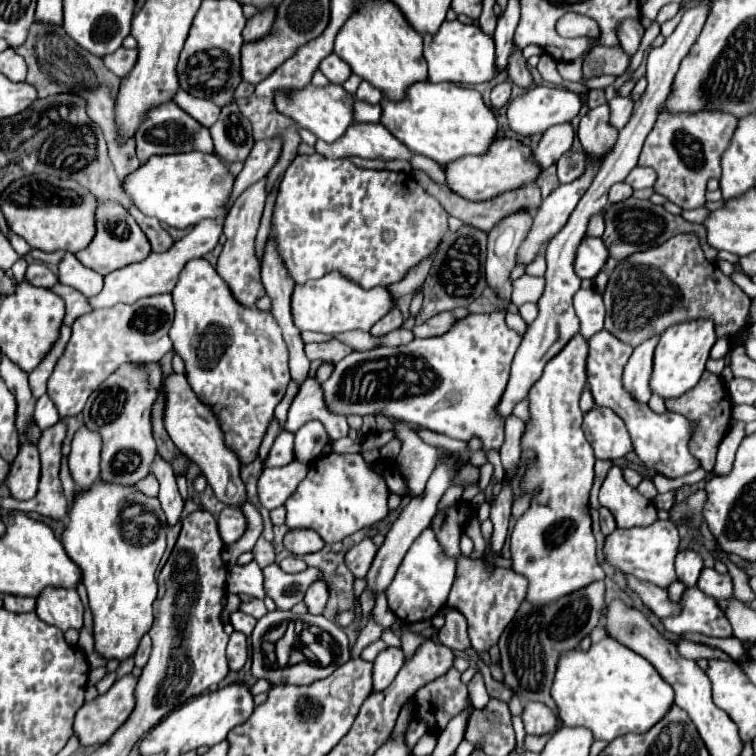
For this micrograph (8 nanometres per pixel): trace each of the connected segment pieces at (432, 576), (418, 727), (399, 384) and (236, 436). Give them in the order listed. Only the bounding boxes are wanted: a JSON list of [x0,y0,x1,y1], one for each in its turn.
[[386,528,456,624],[406,722,426,750],[322,312,522,450],[170,258,290,462]]

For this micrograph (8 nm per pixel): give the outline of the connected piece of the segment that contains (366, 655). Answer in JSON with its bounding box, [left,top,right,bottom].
[360,640,386,662]

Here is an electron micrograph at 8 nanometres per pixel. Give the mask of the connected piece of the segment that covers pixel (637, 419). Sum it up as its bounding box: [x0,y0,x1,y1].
[586,330,700,478]

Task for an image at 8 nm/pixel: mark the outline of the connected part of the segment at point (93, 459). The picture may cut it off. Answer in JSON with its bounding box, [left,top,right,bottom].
[68,426,100,490]

